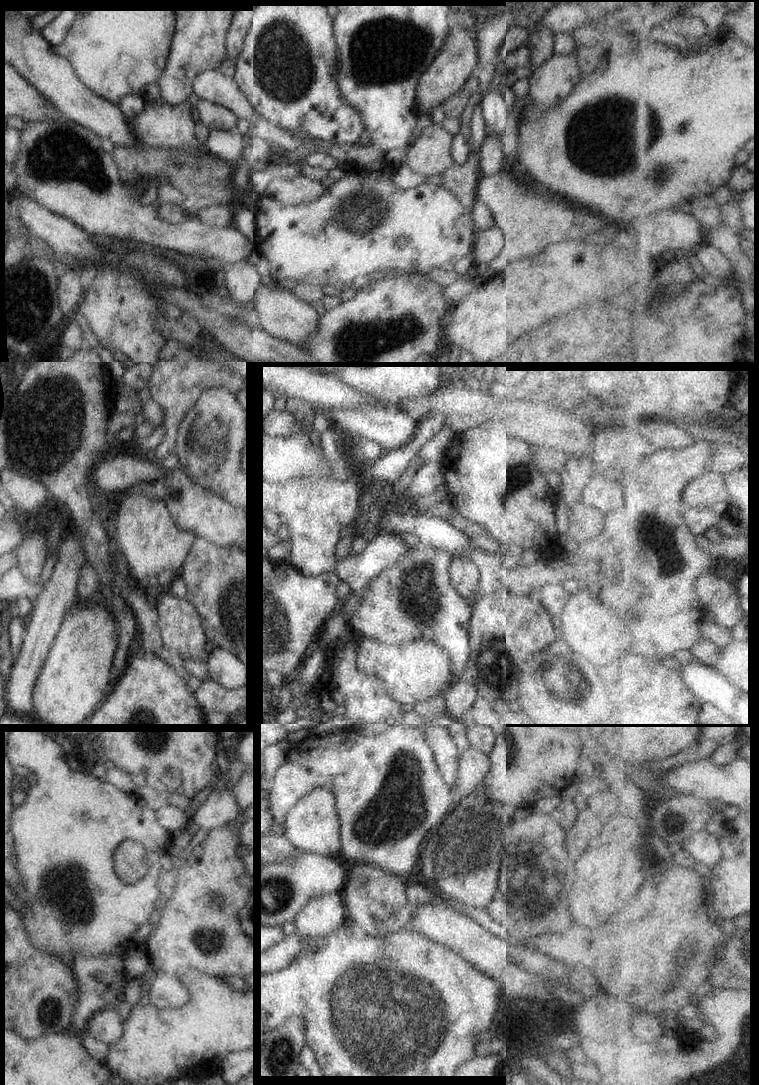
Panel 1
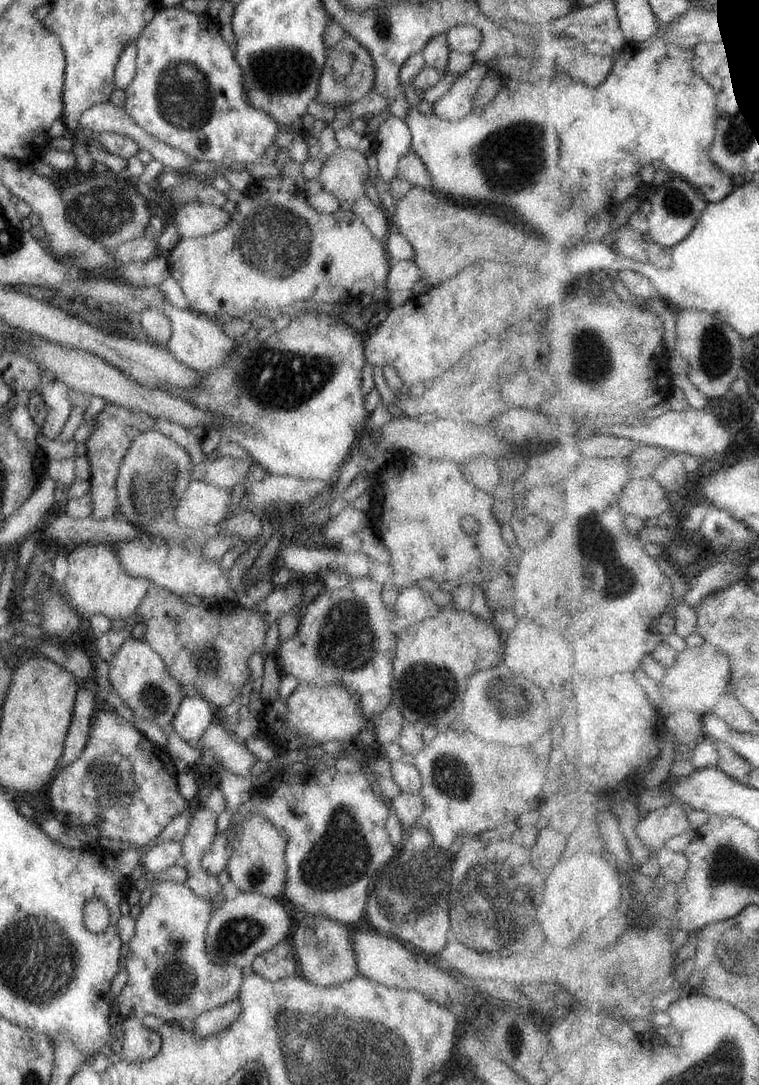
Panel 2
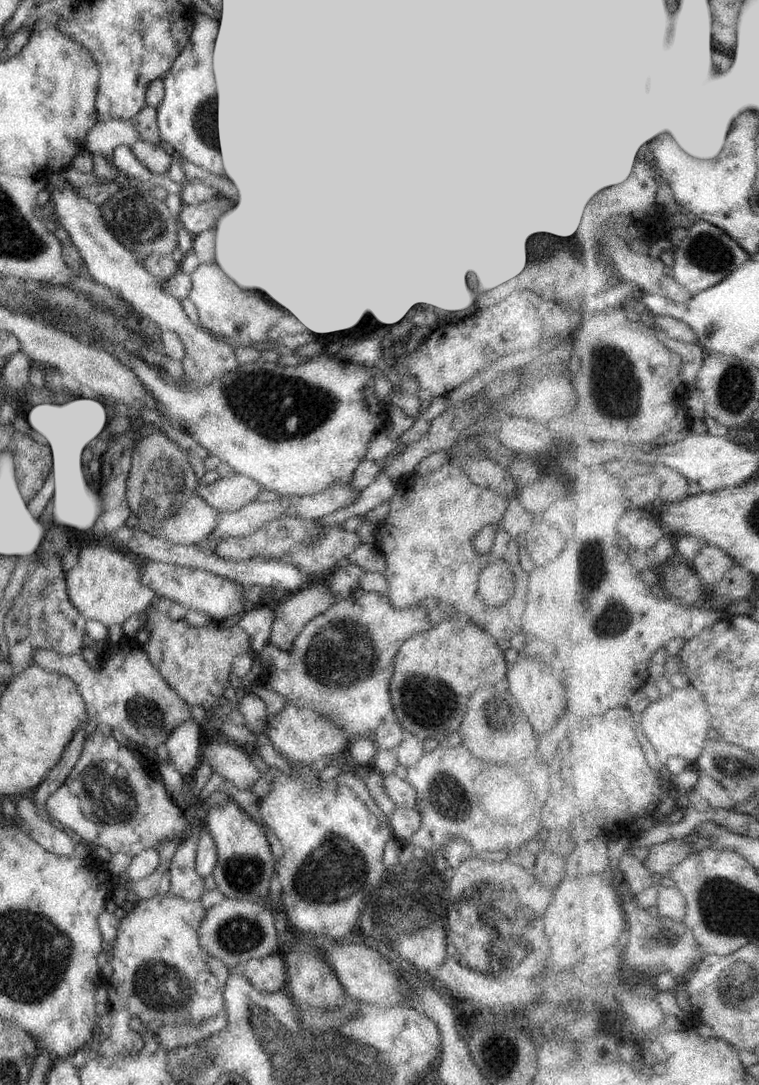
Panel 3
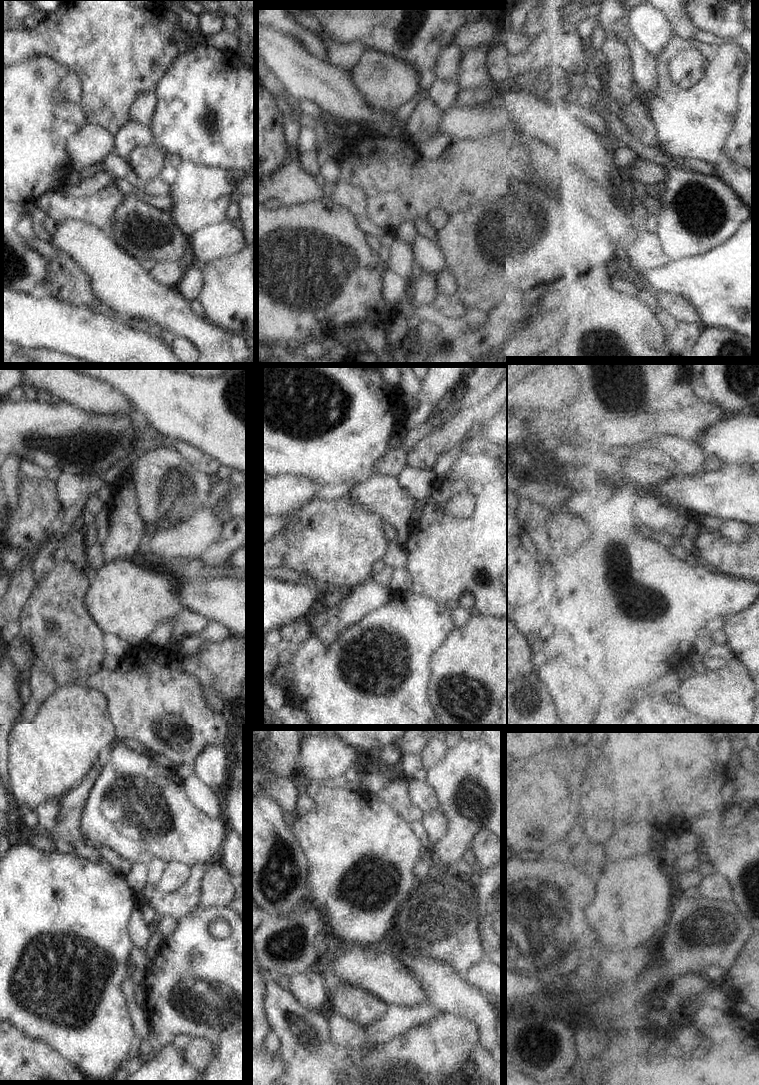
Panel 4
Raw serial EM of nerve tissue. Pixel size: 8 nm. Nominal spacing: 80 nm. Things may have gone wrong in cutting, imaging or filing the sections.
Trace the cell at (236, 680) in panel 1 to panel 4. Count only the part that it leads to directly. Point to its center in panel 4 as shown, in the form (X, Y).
(210, 767)

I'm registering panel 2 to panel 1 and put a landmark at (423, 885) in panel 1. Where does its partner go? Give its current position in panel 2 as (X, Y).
(375, 929)

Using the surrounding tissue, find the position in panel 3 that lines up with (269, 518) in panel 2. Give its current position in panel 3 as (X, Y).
(267, 538)

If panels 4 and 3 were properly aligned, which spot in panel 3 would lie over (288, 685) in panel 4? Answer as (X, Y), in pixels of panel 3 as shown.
(240, 674)

